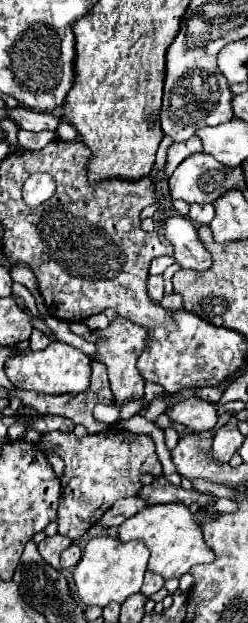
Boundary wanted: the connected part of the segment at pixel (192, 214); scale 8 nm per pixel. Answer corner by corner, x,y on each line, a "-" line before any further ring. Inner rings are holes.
191,204
189,206
189,220
195,220
199,224
209,224
215,216
213,204

